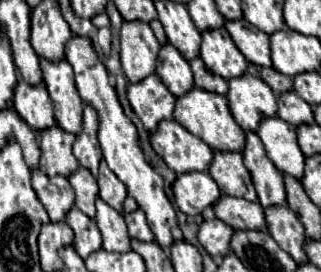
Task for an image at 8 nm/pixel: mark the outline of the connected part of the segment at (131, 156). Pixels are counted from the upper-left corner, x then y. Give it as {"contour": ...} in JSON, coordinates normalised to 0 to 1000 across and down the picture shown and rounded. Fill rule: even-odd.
{"contour":[[[227,132],[202,169],[202,213],[234,257],[234,309],[252,368],[265,382],[283,382],[308,412],[308,522],[321,581],[333,588],[340,618],[364,640],[364,654],[396,684],[396,706],[427,735],[433,765],[452,779],[458,824],[483,860],[489,897],[514,926],[526,926],[533,897],[545,890],[533,838],[551,831],[551,787],[539,750],[514,721],[508,654],[452,596],[452,574],[427,529],[427,478],[383,419],[383,397],[371,390],[358,324],[340,301],[340,265],[327,257],[308,199],[290,184],[283,147],[271,147],[271,136]]]}

